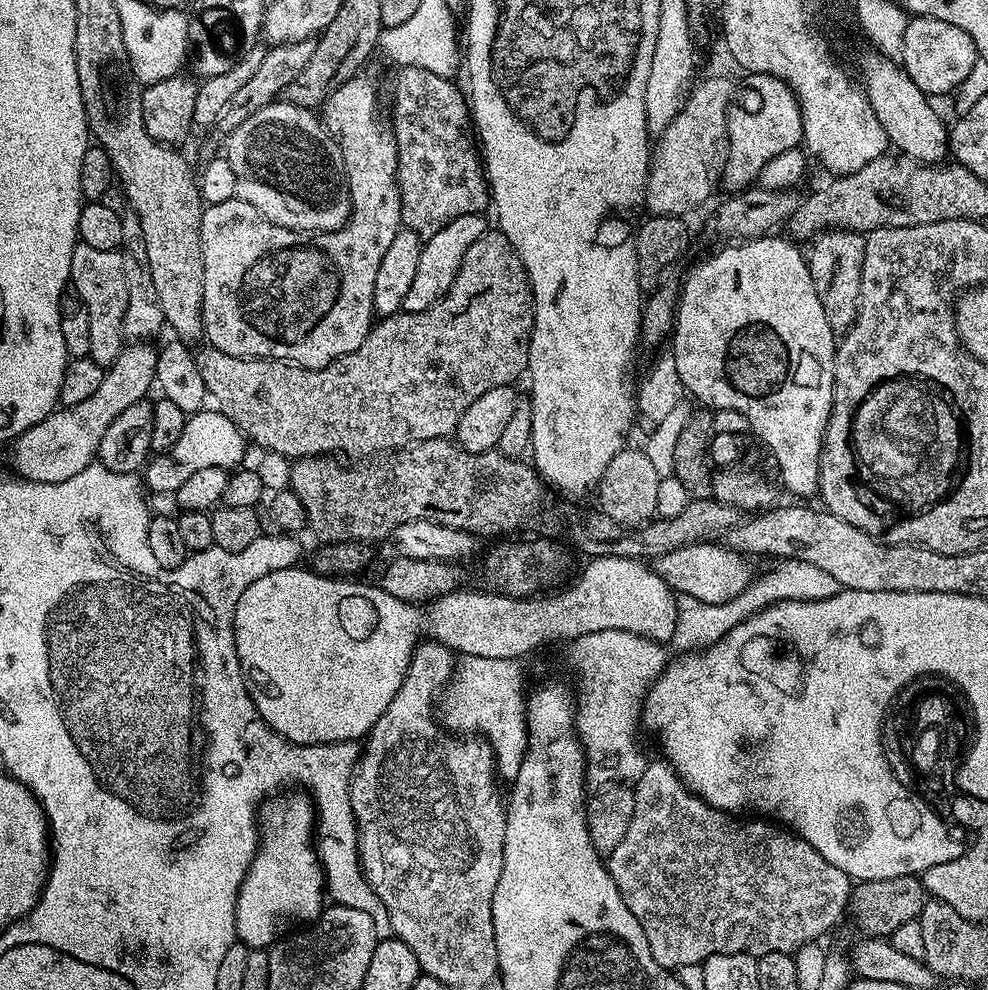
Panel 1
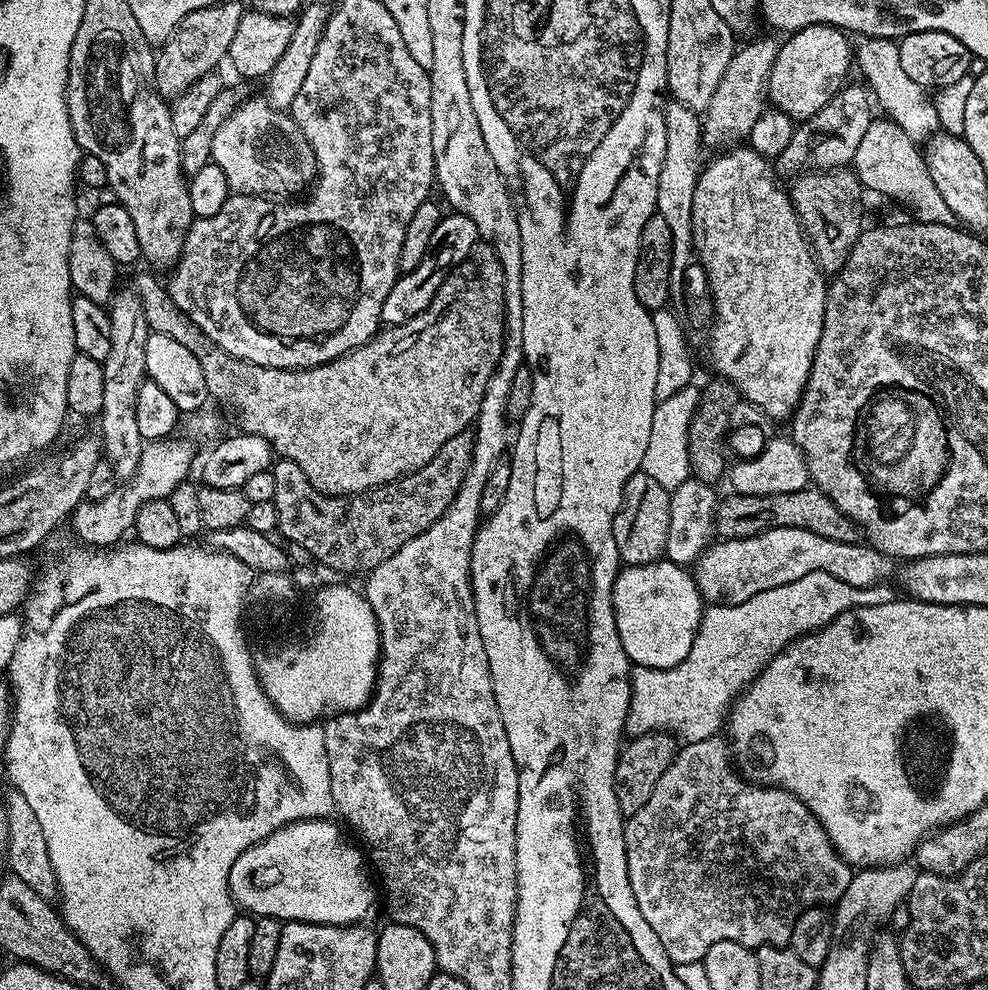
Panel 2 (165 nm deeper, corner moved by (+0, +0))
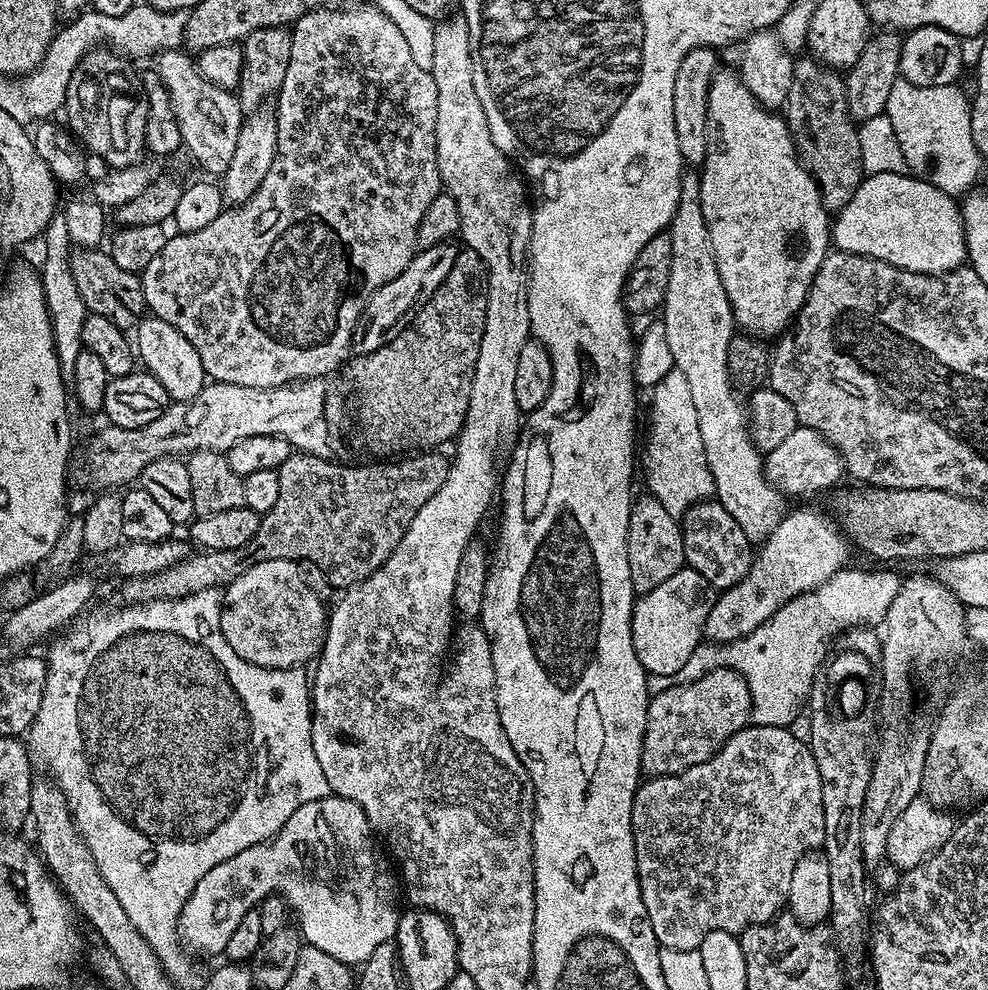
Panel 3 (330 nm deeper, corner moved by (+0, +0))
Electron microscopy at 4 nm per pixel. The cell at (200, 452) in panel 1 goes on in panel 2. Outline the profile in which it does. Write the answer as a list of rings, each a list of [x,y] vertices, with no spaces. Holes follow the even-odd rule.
[[[169,438],[167,440],[156,440],[145,443],[142,458],[139,459],[138,469],[135,474],[121,488],[117,488],[107,495],[106,498],[94,501],[81,501],[79,506],[75,508],[70,517],[70,525],[75,534],[81,539],[81,543],[95,548],[109,548],[117,545],[124,537],[126,531],[128,533],[133,529],[136,523],[136,516],[142,504],[146,501],[167,499],[168,496],[177,488],[178,485],[185,483],[189,477],[188,468],[194,458],[194,450],[187,439],[176,440],[177,438]]]

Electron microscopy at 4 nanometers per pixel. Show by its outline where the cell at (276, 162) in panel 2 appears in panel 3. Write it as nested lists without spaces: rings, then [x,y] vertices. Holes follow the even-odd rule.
[[[172,48],[169,52],[159,53],[155,57],[156,72],[159,83],[164,85],[168,97],[172,103],[174,114],[178,118],[178,130],[182,134],[182,145],[213,177],[223,177],[224,171],[230,166],[230,160],[234,158],[234,150],[238,146],[238,134],[244,124],[245,113],[240,110],[240,101],[227,88],[219,88],[210,83],[201,74],[197,61],[187,51],[180,48]]]

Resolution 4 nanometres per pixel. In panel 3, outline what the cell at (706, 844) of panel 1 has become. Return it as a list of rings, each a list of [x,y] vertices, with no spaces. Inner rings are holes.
[[[752,724],[749,727],[743,728],[740,732],[734,733],[706,762],[698,762],[698,766],[690,766],[673,776],[653,776],[645,779],[640,787],[636,789],[634,806],[632,807],[632,837],[634,838],[634,854],[636,855],[636,877],[642,890],[642,906],[646,906],[646,914],[650,918],[650,926],[654,926],[654,938],[660,944],[661,949],[669,948],[670,950],[678,950],[682,954],[692,954],[699,949],[702,938],[706,938],[706,934],[710,934],[714,930],[726,930],[727,932],[739,934],[745,932],[750,926],[758,926],[759,924],[770,922],[775,916],[781,915],[782,909],[785,907],[788,891],[790,890],[790,878],[794,874],[794,866],[798,866],[798,862],[804,856],[823,847],[825,840],[825,814],[822,809],[821,775],[818,774],[818,766],[814,760],[811,747],[805,741],[804,743],[800,741],[792,731],[791,727],[779,728],[778,726],[758,726],[757,724]]]

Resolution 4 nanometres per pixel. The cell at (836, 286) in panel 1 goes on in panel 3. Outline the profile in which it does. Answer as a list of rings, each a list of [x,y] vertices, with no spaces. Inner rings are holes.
[[[815,58],[807,59],[797,59],[792,65],[790,94],[782,115],[788,122],[796,155],[816,179],[825,208],[835,214],[854,198],[854,190],[858,190],[866,175],[859,146],[859,127],[848,112],[845,77]]]

